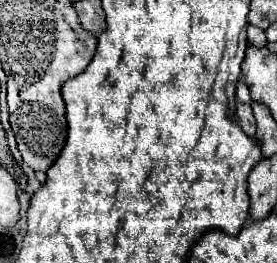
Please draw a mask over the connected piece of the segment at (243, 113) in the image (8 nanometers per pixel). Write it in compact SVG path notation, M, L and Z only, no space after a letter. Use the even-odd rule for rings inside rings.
M237 103L237 121L241 125L241 129L249 135L249 137L255 137L255 117L253 117L253 111L251 111L251 105L247 103Z

